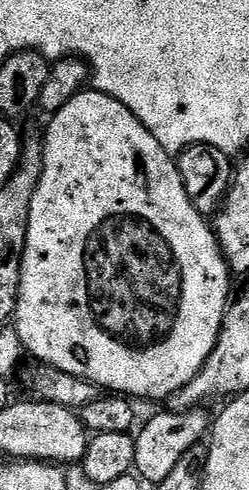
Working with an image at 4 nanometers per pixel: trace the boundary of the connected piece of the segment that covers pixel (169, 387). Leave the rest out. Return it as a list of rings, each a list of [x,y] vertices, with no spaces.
[[[83,90],[77,92],[58,112],[53,113],[49,120],[50,126],[46,130],[46,136],[44,135],[43,173],[40,175],[40,182],[36,186],[36,192],[32,199],[31,221],[28,222],[27,248],[26,253],[23,254],[22,277],[20,278],[16,329],[22,340],[22,345],[29,352],[29,355],[31,352],[38,359],[38,362],[43,365],[56,370],[64,370],[68,374],[89,380],[91,384],[97,384],[99,389],[109,390],[111,393],[121,394],[127,398],[137,398],[136,396],[139,396],[142,400],[169,401],[172,394],[176,394],[184,386],[188,386],[188,382],[192,382],[192,378],[196,378],[196,374],[200,374],[200,370],[206,365],[212,350],[218,344],[218,339],[222,333],[222,324],[226,320],[227,311],[232,303],[232,295],[230,296],[230,279],[232,279],[230,261],[227,260],[225,252],[222,251],[222,245],[218,243],[218,234],[214,231],[211,221],[195,206],[192,198],[188,196],[184,178],[180,178],[177,159],[171,153],[166,152],[164,146],[146,128],[144,122],[128,106],[124,106],[124,102],[118,102],[114,96],[109,96],[106,93]]]

